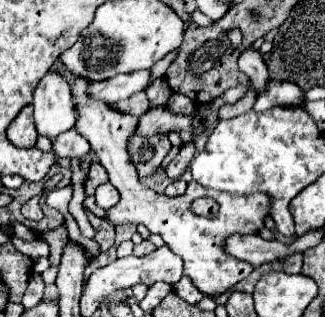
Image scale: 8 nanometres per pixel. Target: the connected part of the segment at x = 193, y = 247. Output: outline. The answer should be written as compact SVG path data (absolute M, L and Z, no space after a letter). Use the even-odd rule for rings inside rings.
M60 62L54 68L64 72L64 76L68 76L68 80L72 84L72 94L76 100L80 100L76 130L88 140L90 148L96 154L94 156L96 162L102 164L102 168L108 172L108 182L120 192L120 202L116 206L112 206L104 218L114 226L144 224L152 234L162 236L162 240L168 244L168 248L174 254L184 258L184 274L194 282L194 286L204 296L216 298L218 294L228 292L234 284L244 280L254 270L254 266L250 262L242 262L242 260L228 256L224 252L224 238L230 234L236 234L236 232L238 234L254 234L260 228L264 228L264 218L268 216L268 208L270 208L268 196L262 196L262 194L240 196L240 194L230 194L230 192L218 192L218 190L204 188L204 186L196 184L194 180L188 182L188 190L180 198L168 198L164 194L156 194L154 190L142 186L142 182L136 174L136 168L130 162L130 156L126 150L130 136L136 132L138 118L124 116L120 112L112 112L112 108L108 104L88 100L88 96L84 96L86 86L88 86L86 80L74 78L72 72L62 68ZM196 198L216 200L220 206L216 216L212 216L212 218L196 216L190 210L190 204Z

